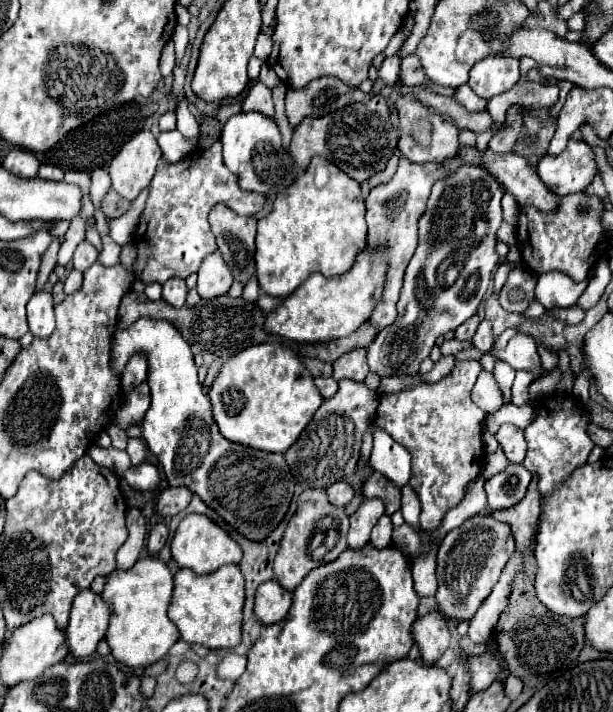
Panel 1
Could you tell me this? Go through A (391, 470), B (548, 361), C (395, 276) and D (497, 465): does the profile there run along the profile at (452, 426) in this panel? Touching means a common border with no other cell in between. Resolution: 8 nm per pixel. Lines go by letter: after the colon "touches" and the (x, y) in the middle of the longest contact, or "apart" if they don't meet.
A: touches (399, 444)
B: apart
C: apart
D: touches (482, 465)

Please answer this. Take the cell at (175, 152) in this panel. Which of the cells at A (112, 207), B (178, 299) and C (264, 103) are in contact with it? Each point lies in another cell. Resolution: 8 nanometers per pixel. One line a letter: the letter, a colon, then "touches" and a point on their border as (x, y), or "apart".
A: apart
B: apart
C: apart

